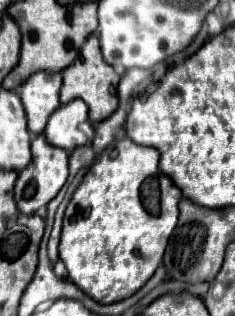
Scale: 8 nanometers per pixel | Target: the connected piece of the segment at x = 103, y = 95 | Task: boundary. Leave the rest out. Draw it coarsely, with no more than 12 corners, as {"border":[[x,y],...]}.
{"border":[[90,35],[62,71],[60,101],[80,97],[92,123],[118,107],[120,75]]}

